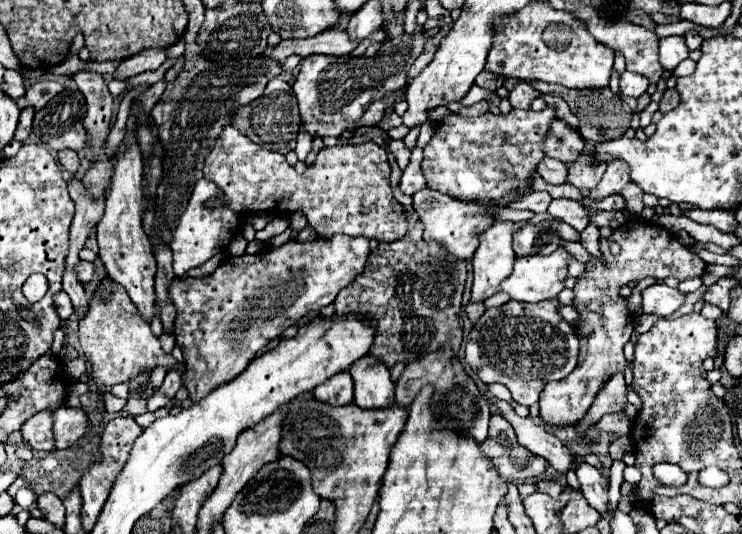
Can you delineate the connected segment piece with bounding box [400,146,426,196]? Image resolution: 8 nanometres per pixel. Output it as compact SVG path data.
M418 146L412 150L412 156L410 156L410 164L408 168L404 170L402 174L402 180L400 180L400 190L408 196L416 194L418 190L426 188L426 180L422 176L422 170L420 170L420 162L423 160L423 149Z

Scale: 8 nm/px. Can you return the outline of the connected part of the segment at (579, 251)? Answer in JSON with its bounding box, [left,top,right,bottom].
[562,242,590,262]

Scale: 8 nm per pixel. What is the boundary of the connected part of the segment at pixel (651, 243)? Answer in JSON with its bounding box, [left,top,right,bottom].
[540,222,706,428]

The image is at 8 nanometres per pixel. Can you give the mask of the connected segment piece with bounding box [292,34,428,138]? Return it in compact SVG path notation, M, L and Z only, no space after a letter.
M404 34L396 36L380 46L376 58L338 58L338 56L308 56L300 64L300 74L292 84L298 98L302 130L312 138L340 136L340 132L324 132L328 126L342 128L346 122L354 122L362 112L386 92L396 92L408 84L406 74L412 62L424 52L428 34Z

